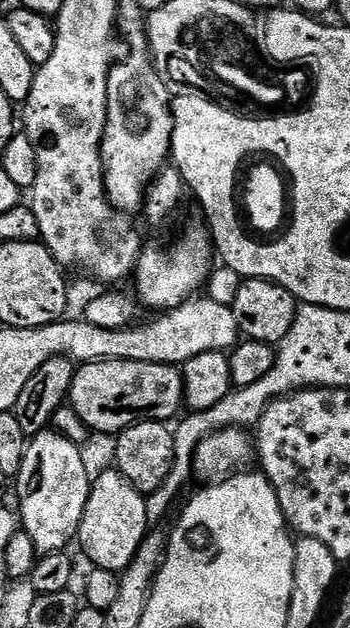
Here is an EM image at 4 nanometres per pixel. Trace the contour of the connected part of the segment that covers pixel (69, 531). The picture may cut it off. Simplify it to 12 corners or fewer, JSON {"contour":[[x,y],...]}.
{"contour":[[29,437],[21,531],[40,554],[75,543],[92,483],[79,445]]}

